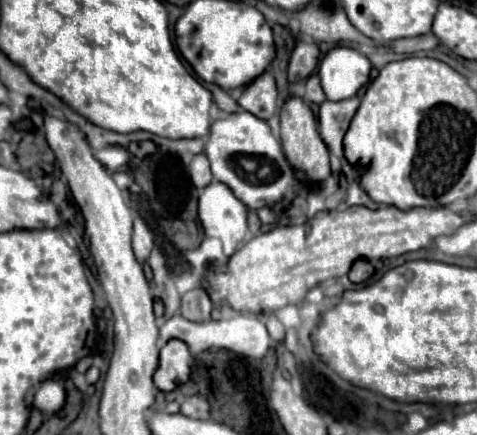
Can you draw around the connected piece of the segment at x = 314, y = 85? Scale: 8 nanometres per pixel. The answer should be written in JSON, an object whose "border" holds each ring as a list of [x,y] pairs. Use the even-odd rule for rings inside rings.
{"border":[[[312,73],[308,79],[306,79],[306,99],[312,101],[312,103],[322,103],[326,101],[326,95],[320,87],[320,79],[316,73]]]}

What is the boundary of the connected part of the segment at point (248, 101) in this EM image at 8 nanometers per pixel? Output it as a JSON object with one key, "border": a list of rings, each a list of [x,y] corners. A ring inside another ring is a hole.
{"border":[[[268,69],[252,83],[242,87],[242,97],[238,99],[238,105],[260,119],[270,119],[278,113],[278,89]]]}

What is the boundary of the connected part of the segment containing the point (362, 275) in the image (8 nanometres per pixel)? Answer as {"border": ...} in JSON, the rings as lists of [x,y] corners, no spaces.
{"border":[[[360,259],[360,261],[356,261],[356,263],[352,265],[348,277],[350,277],[352,283],[364,283],[364,281],[368,281],[368,279],[372,277],[372,273],[374,273],[374,267],[372,267],[368,261]]]}

